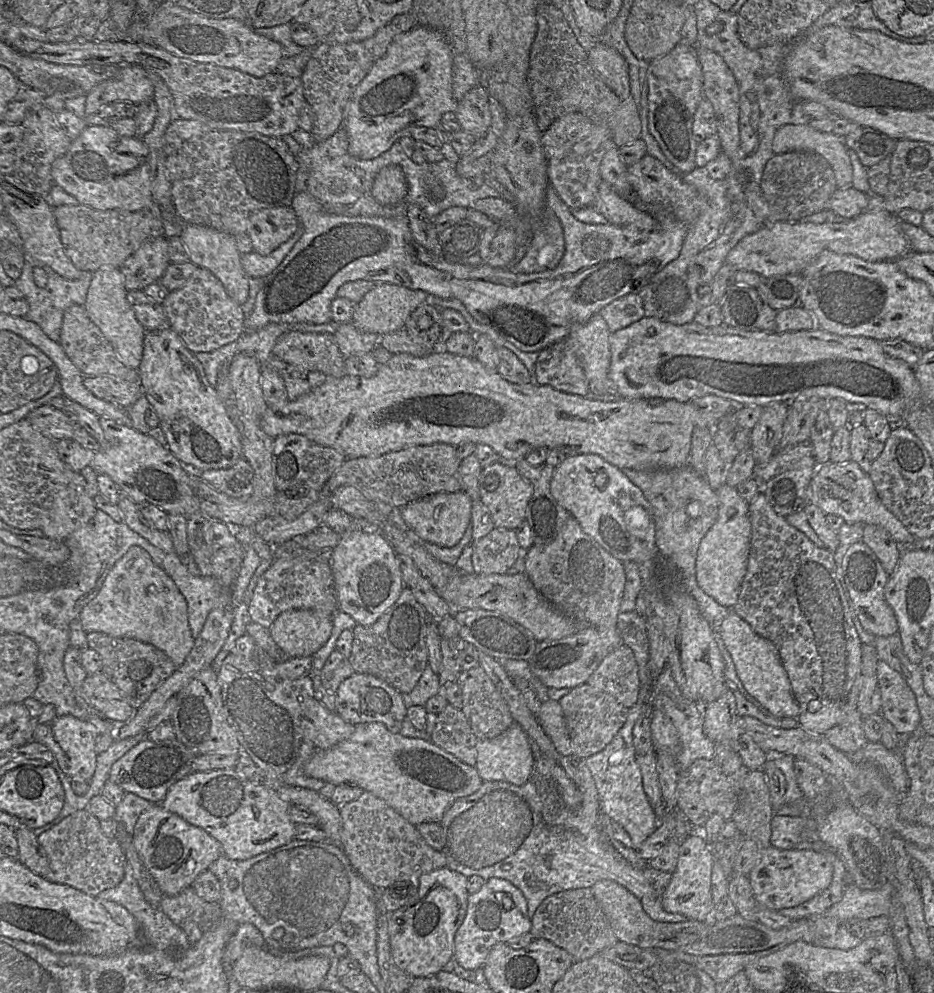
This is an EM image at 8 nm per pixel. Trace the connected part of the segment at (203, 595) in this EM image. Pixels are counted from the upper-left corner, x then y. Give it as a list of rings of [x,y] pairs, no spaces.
[[[124,523],[118,524],[118,530],[123,531],[123,546],[119,551],[113,551],[110,544],[105,544],[103,547],[103,555],[101,559],[101,568],[110,570],[112,568],[112,562],[119,559],[127,548],[131,546],[139,546],[148,552],[152,561],[163,569],[167,575],[173,580],[187,603],[187,617],[191,630],[192,637],[195,639],[202,630],[202,627],[206,621],[206,618],[211,610],[220,606],[220,596],[222,594],[222,587],[217,579],[213,576],[202,576],[191,574],[186,565],[182,563],[181,559],[173,552],[164,552],[158,547],[152,545],[147,539],[140,536],[138,533],[133,533],[131,529]]]

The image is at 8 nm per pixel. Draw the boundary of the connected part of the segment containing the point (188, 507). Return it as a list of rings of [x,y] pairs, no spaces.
[[[99,417],[99,425],[108,442],[106,448],[96,451],[89,466],[106,474],[116,484],[121,494],[136,504],[149,502],[168,514],[189,517],[200,512],[199,500],[189,485],[190,470],[174,455],[148,434],[136,431],[130,425]]]

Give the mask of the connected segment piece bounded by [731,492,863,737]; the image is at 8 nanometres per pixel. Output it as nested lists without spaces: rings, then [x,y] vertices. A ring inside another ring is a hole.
[[[761,492],[750,504],[751,521],[751,548],[748,558],[747,570],[741,584],[738,602],[731,609],[745,620],[751,628],[761,637],[771,641],[778,649],[780,659],[789,677],[794,697],[796,698],[800,714],[797,718],[799,727],[811,735],[824,737],[833,727],[842,723],[848,716],[857,711],[858,698],[862,688],[862,642],[852,617],[852,608],[845,596],[844,588],[836,577],[837,563],[834,554],[826,548],[816,546],[804,533],[791,526],[786,518],[778,515],[771,507],[765,494]]]

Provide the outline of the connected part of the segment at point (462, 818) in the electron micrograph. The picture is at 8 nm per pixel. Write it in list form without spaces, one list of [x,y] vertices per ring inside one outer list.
[[[530,779],[519,786],[506,781],[483,781],[479,790],[456,799],[450,805],[440,824],[444,832],[444,847],[441,851],[446,857],[446,867],[468,878],[479,875],[485,881],[492,877],[508,880],[523,892],[531,919],[540,904],[551,895],[570,889],[592,888],[598,881],[611,880],[634,894],[651,919],[669,923],[690,920],[682,914],[667,912],[663,907],[664,894],[673,874],[649,865],[643,869],[636,869],[616,848],[585,849],[584,835],[575,832],[569,836],[565,828],[554,826],[549,816],[545,817],[537,786],[530,782]]]

